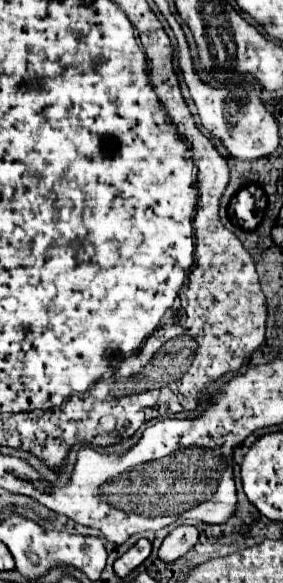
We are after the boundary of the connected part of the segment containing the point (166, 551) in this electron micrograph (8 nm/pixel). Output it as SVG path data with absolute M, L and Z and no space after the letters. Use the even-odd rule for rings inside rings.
M178 526L164 538L158 556L164 562L174 562L180 556L184 556L196 542L198 542L198 530L194 526Z

